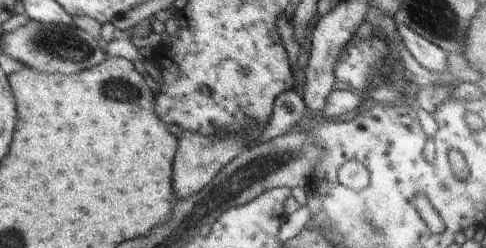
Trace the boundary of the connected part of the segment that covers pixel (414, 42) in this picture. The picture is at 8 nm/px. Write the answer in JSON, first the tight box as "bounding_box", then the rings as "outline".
{"bounding_box":[397,23,449,72],"outline":[[[398,23],[397,34],[400,35],[402,42],[418,61],[418,64],[433,72],[441,72],[447,68],[449,54],[445,50],[432,44],[432,42],[428,42],[404,24]]]}

